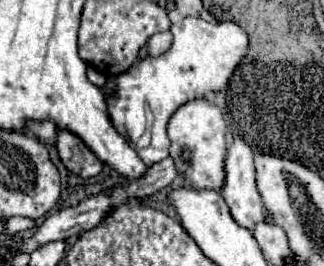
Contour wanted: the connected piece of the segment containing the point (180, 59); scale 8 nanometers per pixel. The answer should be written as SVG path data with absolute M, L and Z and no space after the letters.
M185 17L183 21L171 25L171 33L173 43L169 51L165 51L159 57L151 55L143 57L139 63L131 65L125 73L109 77L103 87L111 123L125 141L129 137L129 133L125 133L125 129L129 129L129 125L125 125L125 117L129 117L129 89L141 89L141 93L145 91L149 109L153 113L153 125L151 125L151 143L149 147L139 151L139 157L147 167L155 165L157 161L163 161L169 155L169 141L165 137L167 133L165 127L175 109L191 99L203 97L207 91L225 89L229 77L233 75L239 61L245 57L249 45L247 33L231 21L207 23L199 17Z

